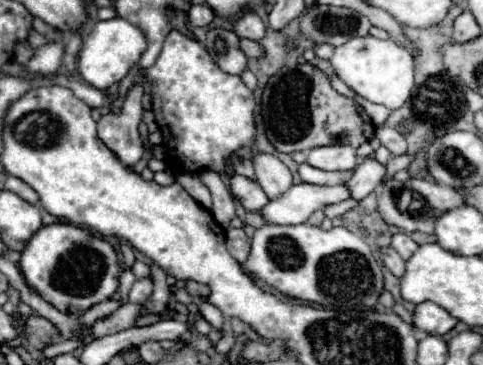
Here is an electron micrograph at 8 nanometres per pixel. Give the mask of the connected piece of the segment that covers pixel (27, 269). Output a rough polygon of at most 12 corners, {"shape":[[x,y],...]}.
{"shape":[[67,222],[21,252],[27,284],[61,312],[111,298],[107,240]]}

